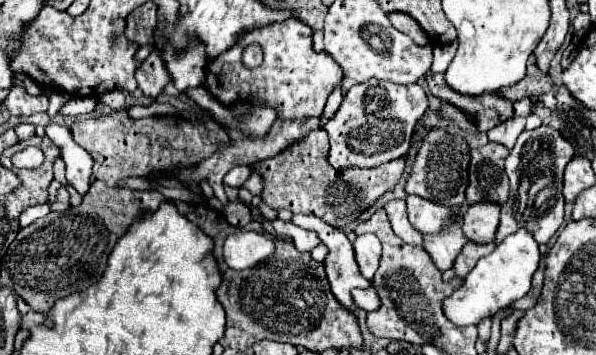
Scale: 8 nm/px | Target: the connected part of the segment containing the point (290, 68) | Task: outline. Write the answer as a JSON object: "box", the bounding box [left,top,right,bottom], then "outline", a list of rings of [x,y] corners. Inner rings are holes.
{"box":[203,18,343,120],"outline":[[[289,18],[283,22],[271,22],[259,30],[243,32],[243,38],[239,38],[231,50],[225,50],[219,58],[211,58],[211,62],[207,62],[203,86],[223,106],[233,106],[255,98],[261,100],[263,106],[277,110],[281,120],[305,120],[323,114],[329,94],[335,86],[341,86],[343,76],[343,68],[325,50],[313,50],[311,28],[299,18]],[[253,42],[261,44],[265,58],[261,66],[249,70],[241,62],[241,52]]]}

